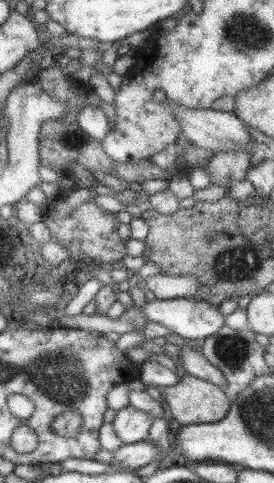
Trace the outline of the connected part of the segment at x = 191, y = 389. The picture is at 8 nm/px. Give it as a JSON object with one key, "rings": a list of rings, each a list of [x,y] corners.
{"rings":[[[180,373],[175,385],[163,389],[162,397],[176,426],[219,421],[230,406],[217,385],[185,373]]]}

